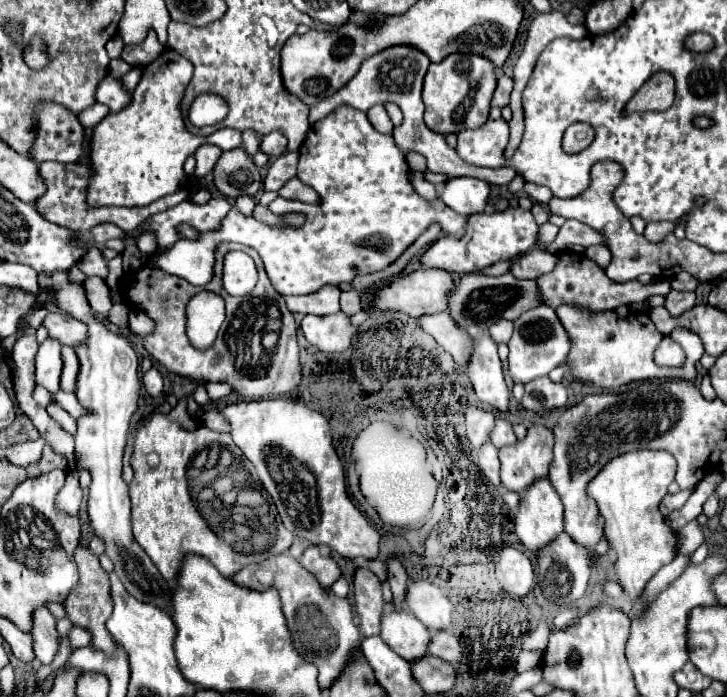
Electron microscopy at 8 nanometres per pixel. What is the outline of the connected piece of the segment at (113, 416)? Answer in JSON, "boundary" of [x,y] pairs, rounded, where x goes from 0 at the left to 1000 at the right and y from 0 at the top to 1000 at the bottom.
{"boundary":[[[92,390],[54,393],[54,410],[59,416],[73,416],[78,439],[95,453],[117,462],[122,468],[122,491],[103,499],[111,516],[111,534],[106,545],[106,571],[122,588],[120,597],[106,605],[106,648],[109,671],[125,674],[125,700],[122,700],[122,746],[133,769],[147,780],[147,795],[158,809],[158,821],[175,849],[194,864],[210,867],[230,881],[238,881],[235,849],[241,838],[221,829],[216,812],[199,795],[199,789],[183,775],[180,766],[180,723],[175,712],[175,694],[166,689],[166,660],[175,637],[175,620],[180,597],[188,588],[191,571],[191,514],[180,494],[150,476],[136,459],[131,459],[128,445],[122,442],[114,407],[92,402]]]}

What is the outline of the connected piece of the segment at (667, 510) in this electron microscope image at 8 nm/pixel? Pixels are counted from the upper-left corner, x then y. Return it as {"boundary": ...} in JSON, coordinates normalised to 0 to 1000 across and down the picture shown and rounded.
{"boundary":[[[937,703],[937,706],[928,709],[928,712],[917,709],[917,712],[912,714],[912,720],[909,720],[909,735],[912,735],[912,737],[923,737],[926,732],[934,732],[934,729],[945,720],[948,712],[950,712],[950,703]]]}

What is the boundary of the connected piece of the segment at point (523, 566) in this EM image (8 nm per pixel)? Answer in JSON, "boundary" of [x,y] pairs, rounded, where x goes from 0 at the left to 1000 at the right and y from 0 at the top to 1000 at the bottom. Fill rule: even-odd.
{"boundary":[[[695,786],[686,795],[684,806],[684,832],[689,844],[703,855],[725,855],[736,838],[733,809],[725,795],[714,792],[711,786]],[[725,849],[725,852],[722,852]]]}

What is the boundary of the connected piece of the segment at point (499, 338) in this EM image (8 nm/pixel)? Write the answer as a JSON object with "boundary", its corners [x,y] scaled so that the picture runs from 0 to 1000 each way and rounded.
{"boundary":[[[684,459],[684,465],[675,465],[673,468],[673,479],[675,479],[675,485],[686,494],[686,491],[700,491],[700,485],[703,485],[703,479],[706,479],[706,462],[700,462],[700,459]]]}

